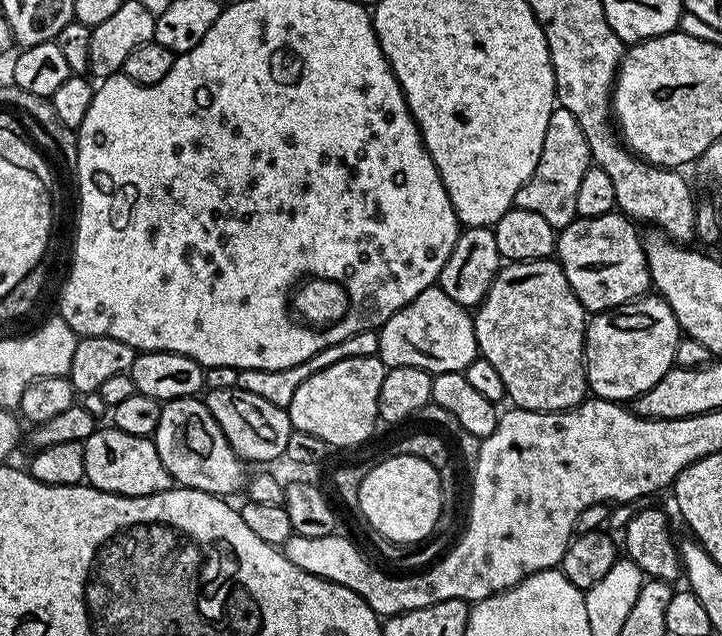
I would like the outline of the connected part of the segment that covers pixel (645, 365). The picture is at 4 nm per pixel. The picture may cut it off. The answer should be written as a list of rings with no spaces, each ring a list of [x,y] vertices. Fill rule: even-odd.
[[[645,294],[637,300],[630,301],[629,304],[611,308],[609,312],[595,313],[587,321],[584,334],[584,362],[591,395],[617,402],[635,400],[637,396],[650,390],[654,382],[658,382],[674,367],[675,350],[681,339],[680,324],[674,318],[668,303],[658,294]]]

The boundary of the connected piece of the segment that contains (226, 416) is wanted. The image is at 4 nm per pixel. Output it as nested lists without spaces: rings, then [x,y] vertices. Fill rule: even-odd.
[[[238,387],[211,390],[207,395],[206,403],[210,414],[214,414],[214,422],[218,422],[222,434],[226,434],[226,442],[230,442],[241,461],[257,460],[260,466],[264,466],[267,460],[284,456],[286,442],[290,442],[290,434],[294,431],[285,409]]]

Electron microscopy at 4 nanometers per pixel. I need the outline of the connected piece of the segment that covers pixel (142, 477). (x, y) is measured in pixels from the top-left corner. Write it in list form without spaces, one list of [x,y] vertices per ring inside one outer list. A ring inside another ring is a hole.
[[[100,426],[90,438],[83,441],[86,454],[84,480],[103,492],[119,496],[149,496],[155,492],[167,492],[170,477],[155,443],[147,436],[122,434],[122,430],[111,426]]]

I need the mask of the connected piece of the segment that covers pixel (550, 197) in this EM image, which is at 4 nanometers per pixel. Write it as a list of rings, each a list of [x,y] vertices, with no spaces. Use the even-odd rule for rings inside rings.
[[[559,106],[553,108],[550,123],[546,125],[546,142],[542,142],[542,154],[538,158],[538,166],[534,166],[534,174],[530,174],[522,190],[518,190],[515,207],[539,214],[557,230],[566,227],[577,217],[578,186],[582,182],[582,174],[586,174],[590,166],[591,158],[586,134],[582,134],[578,118],[574,118],[570,110]]]

